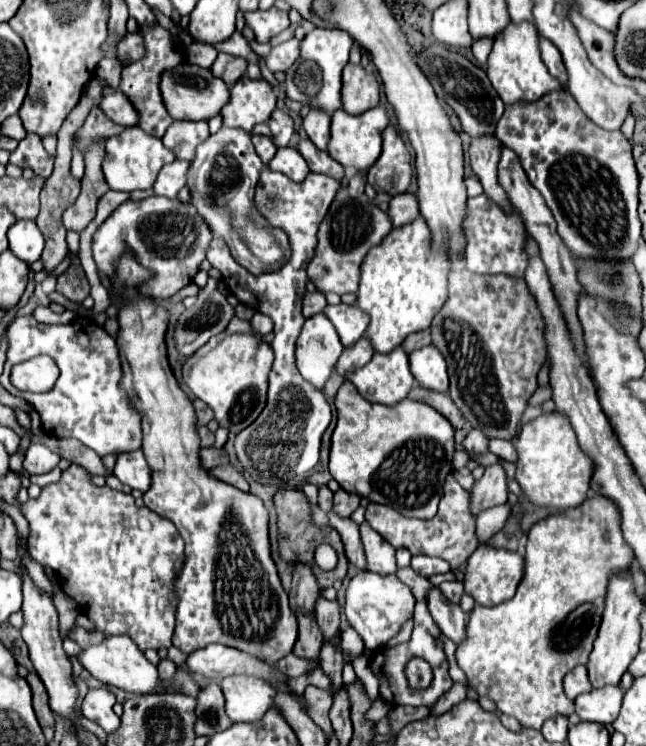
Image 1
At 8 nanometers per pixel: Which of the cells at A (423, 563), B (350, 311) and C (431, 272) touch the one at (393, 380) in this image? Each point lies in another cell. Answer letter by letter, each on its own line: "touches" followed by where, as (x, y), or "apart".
A: apart
B: apart
C: touches (388, 351)

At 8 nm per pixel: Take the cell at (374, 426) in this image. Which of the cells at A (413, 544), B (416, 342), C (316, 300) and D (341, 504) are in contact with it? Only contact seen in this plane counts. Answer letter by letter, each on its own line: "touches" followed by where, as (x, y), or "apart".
A: touches (414, 517)
B: apart
C: apart
D: touches (351, 493)

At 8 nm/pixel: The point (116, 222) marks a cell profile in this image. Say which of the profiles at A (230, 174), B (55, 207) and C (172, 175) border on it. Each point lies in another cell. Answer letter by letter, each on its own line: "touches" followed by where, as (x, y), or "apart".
A: touches (202, 218)
B: apart
C: touches (165, 196)

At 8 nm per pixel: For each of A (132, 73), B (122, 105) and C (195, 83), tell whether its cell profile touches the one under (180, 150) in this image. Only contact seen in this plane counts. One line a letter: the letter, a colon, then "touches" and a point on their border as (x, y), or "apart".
A: touches (167, 128)
B: apart
C: touches (190, 120)

